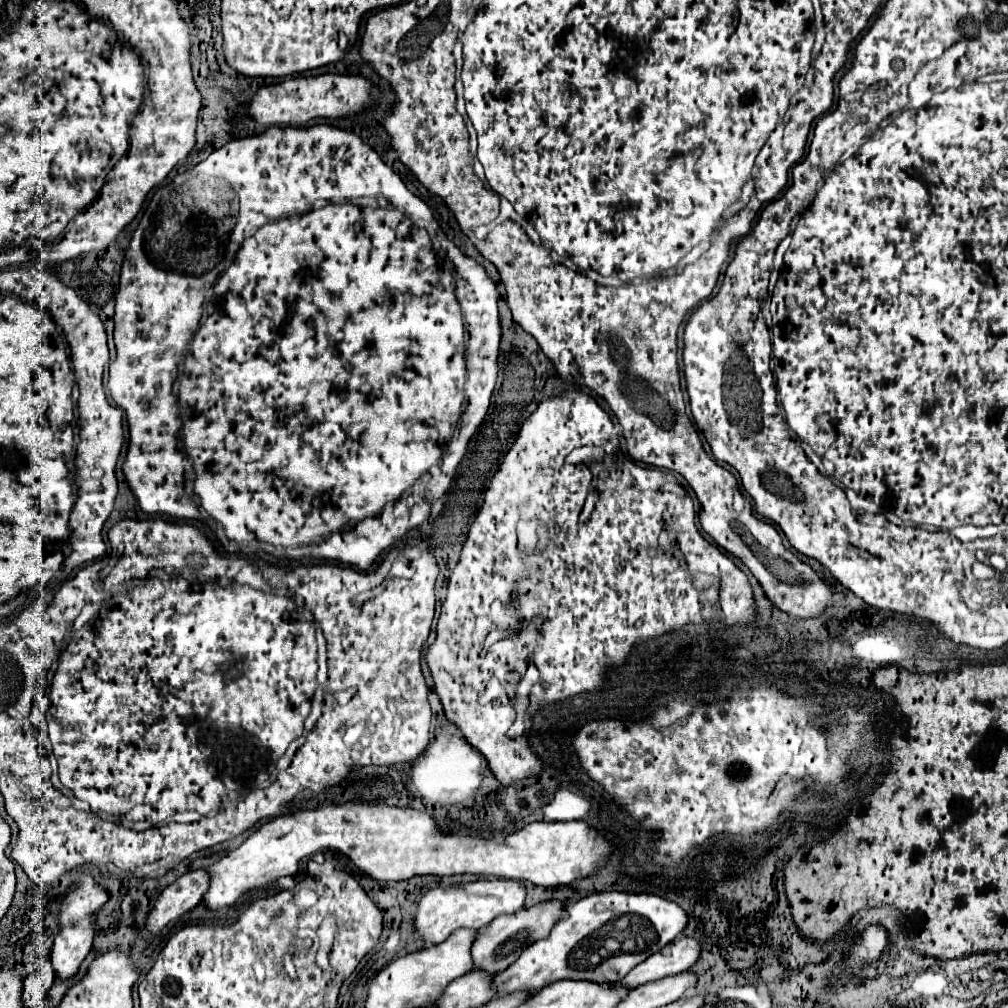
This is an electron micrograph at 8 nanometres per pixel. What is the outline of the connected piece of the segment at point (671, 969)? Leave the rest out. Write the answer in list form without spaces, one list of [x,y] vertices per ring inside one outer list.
[[[679,935],[661,951],[645,959],[645,963],[639,963],[625,979],[621,979],[621,985],[635,989],[643,983],[683,973],[691,969],[699,961],[699,957],[701,957],[701,943],[695,937]]]

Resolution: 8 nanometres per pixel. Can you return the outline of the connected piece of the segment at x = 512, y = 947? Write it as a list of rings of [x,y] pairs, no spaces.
[[[549,899],[543,903],[537,903],[533,907],[523,907],[513,915],[501,915],[497,919],[493,919],[487,927],[481,929],[479,937],[475,939],[471,953],[473,953],[473,961],[477,969],[485,969],[489,973],[501,973],[505,971],[511,963],[515,963],[521,953],[537,939],[547,937],[549,931],[553,929],[553,925],[557,921],[561,921],[561,917],[565,917],[565,903],[559,899]]]

